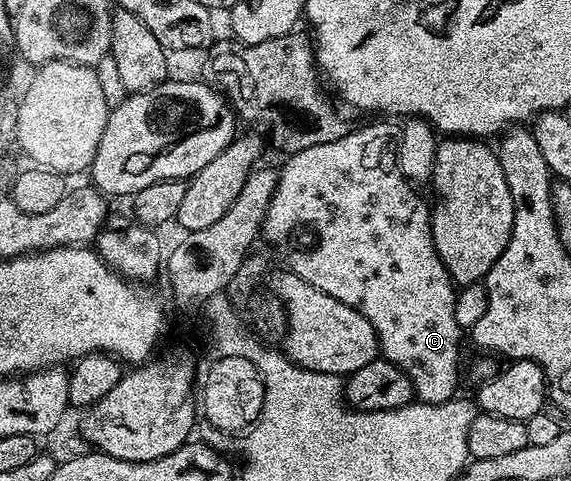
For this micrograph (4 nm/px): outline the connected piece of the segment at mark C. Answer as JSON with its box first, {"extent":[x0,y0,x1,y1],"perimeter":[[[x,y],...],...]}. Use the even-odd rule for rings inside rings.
{"extent":[261,120,459,404],"perimeter":[[[387,120],[372,122],[375,122],[372,126],[361,127],[360,125],[347,136],[332,138],[329,144],[317,144],[299,150],[286,159],[288,162],[284,164],[283,170],[278,171],[279,182],[275,185],[273,200],[267,206],[267,215],[261,227],[261,234],[264,239],[267,237],[271,242],[283,242],[294,230],[299,230],[302,226],[308,226],[315,233],[315,247],[312,250],[301,251],[292,260],[290,269],[297,276],[301,276],[301,280],[313,284],[313,288],[321,288],[321,292],[325,292],[325,296],[333,296],[333,300],[341,300],[341,304],[349,304],[357,312],[361,312],[361,316],[365,316],[365,320],[369,320],[369,324],[373,324],[373,328],[379,337],[382,357],[388,358],[393,364],[397,364],[397,368],[401,368],[411,377],[411,383],[418,401],[428,402],[429,404],[450,402],[452,398],[456,397],[458,390],[455,389],[459,386],[459,318],[455,315],[455,290],[457,291],[457,286],[450,272],[447,271],[447,265],[443,263],[437,248],[433,244],[433,232],[431,231],[432,207],[421,195],[415,194],[414,189],[416,187],[399,167],[396,150],[396,128],[394,130],[387,123],[390,121]]]}

